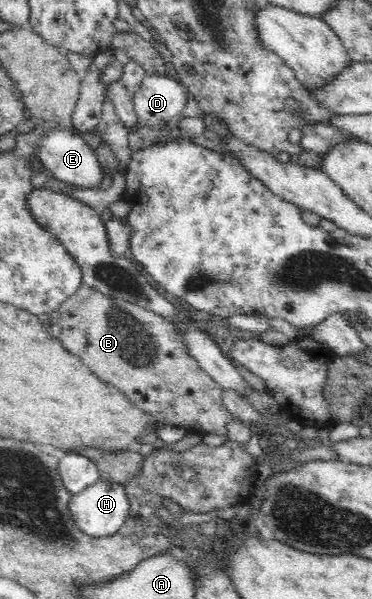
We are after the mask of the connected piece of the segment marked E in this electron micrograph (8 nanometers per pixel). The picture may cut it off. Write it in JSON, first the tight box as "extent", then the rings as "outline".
{"extent":[36,127,106,189],"outline":[[[57,127],[46,132],[38,147],[36,158],[39,164],[46,170],[51,170],[55,178],[83,189],[99,187],[106,169],[101,168],[99,158],[95,155],[95,149],[91,148],[84,136],[75,134],[71,129]]]}

